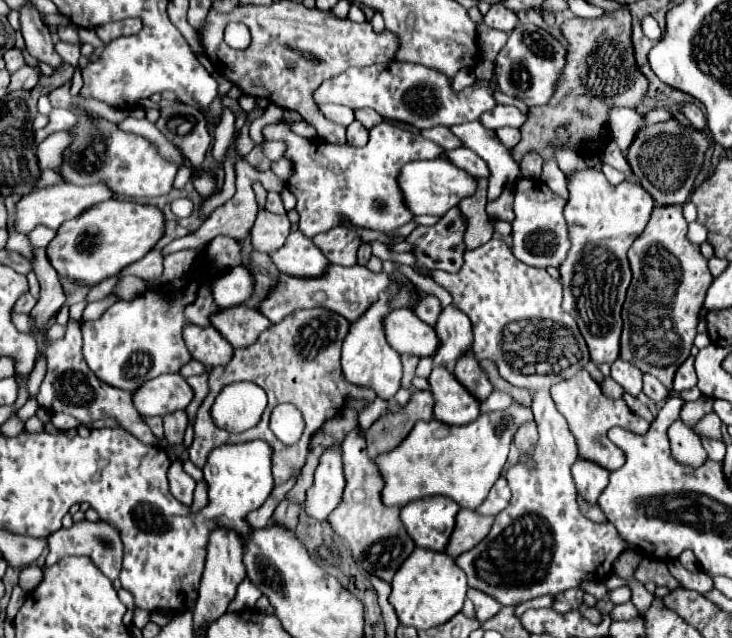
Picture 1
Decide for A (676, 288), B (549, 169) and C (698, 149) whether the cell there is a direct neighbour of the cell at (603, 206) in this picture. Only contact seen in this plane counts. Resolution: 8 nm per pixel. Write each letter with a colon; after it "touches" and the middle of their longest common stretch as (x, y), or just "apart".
A: touches (630, 280)
B: touches (567, 188)
C: touches (645, 190)

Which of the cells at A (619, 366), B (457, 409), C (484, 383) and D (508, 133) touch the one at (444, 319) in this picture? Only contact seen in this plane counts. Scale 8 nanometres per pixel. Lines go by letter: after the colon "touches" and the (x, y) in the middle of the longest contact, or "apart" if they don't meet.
A: apart
B: touches (443, 365)
C: touches (459, 356)
D: apart

